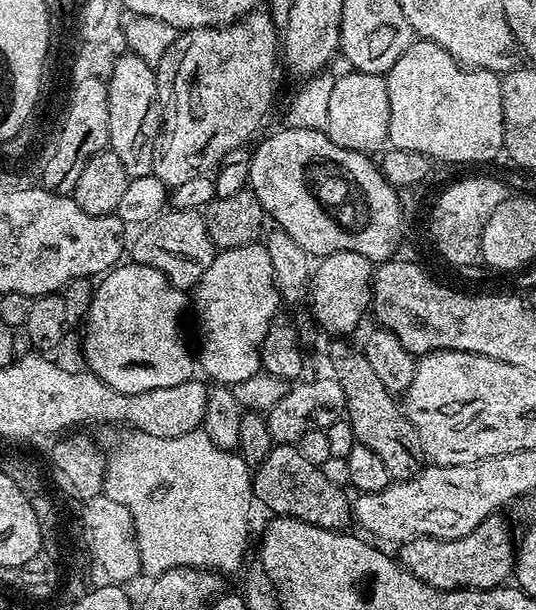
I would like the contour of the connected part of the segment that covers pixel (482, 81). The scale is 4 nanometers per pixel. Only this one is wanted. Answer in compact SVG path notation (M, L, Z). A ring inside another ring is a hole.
M418 38L385 75L389 147L423 153L441 163L485 163L502 154L503 106L498 72L462 67L439 45Z

